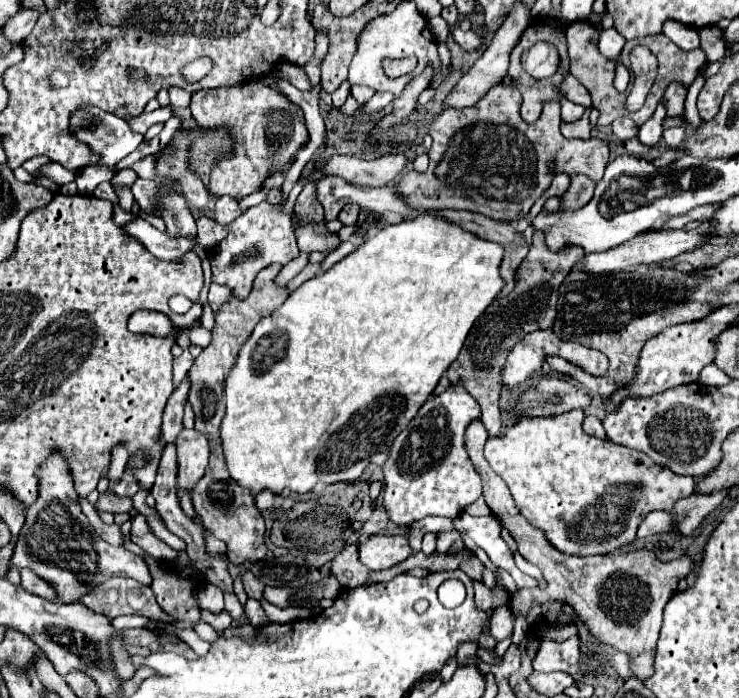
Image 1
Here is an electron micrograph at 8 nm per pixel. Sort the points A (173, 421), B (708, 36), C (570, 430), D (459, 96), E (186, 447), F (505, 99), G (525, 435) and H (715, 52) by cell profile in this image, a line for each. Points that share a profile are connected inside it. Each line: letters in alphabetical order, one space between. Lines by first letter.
A
B H
C G
D
E
F

